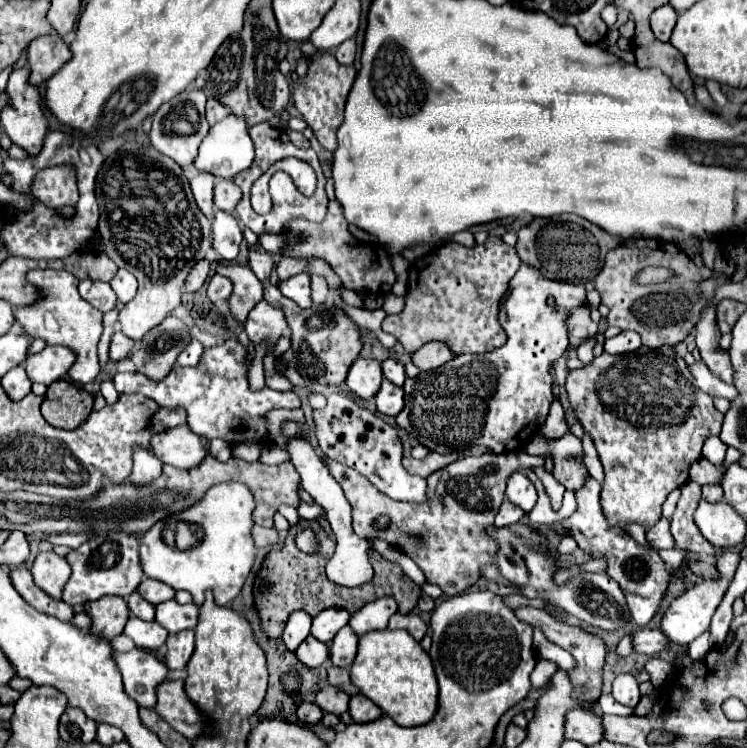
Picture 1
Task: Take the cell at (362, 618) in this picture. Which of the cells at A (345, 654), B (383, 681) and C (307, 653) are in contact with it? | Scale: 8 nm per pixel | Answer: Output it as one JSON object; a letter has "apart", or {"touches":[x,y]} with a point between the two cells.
{"A":{"touches":[353,630]},"B":{"touches":[372,630]},"C":"apart"}

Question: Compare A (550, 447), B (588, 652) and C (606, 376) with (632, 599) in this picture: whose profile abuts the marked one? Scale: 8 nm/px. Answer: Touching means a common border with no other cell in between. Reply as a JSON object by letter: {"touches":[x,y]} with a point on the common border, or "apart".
{"A":{"touches":[582,484]},"B":"apart","C":{"touches":[605,516]}}

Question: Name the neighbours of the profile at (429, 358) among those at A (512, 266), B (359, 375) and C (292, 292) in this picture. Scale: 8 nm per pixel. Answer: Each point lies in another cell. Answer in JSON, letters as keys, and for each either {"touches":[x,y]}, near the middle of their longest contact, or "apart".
{"A":{"touches":[433,341]},"B":"apart","C":"apart"}

